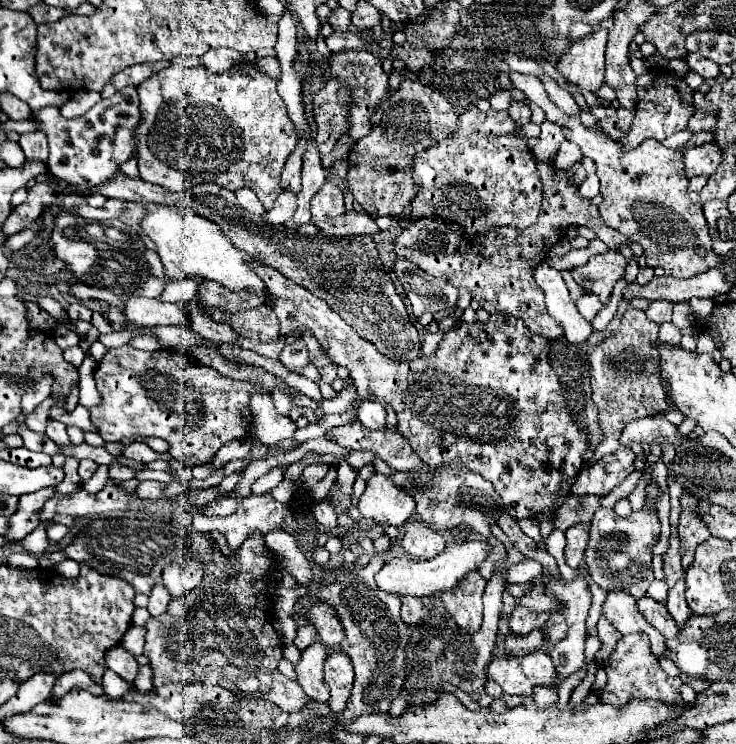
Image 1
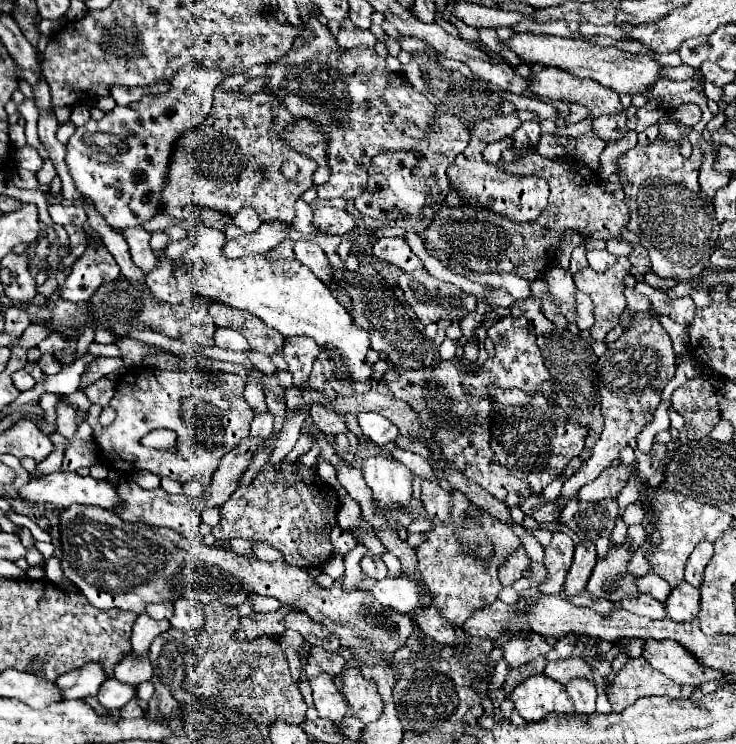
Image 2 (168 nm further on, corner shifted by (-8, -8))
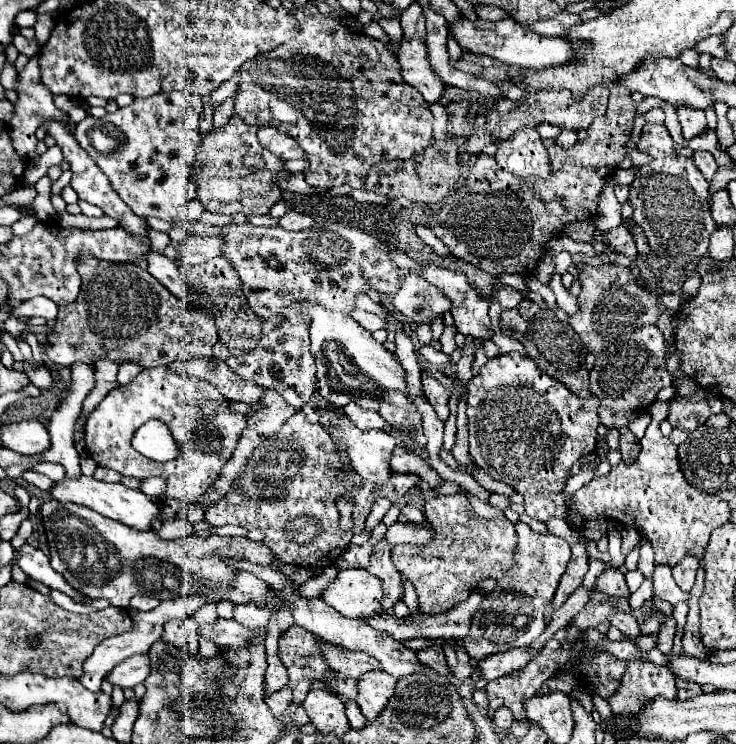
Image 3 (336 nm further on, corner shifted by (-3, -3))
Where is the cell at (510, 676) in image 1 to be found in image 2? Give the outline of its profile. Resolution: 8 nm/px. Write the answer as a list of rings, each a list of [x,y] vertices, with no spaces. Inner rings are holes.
[[[546,674],[526,678],[526,682],[512,690],[510,700],[526,722],[536,722],[548,712],[566,714],[574,710],[564,684],[548,678]]]

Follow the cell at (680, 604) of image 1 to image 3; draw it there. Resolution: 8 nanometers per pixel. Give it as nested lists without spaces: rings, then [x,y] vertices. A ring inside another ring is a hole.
[[[667,565],[655,567],[653,585],[655,585],[655,597],[659,597],[671,605],[677,605],[677,603],[689,599],[689,593],[679,589],[679,585],[675,583],[675,579],[671,575],[671,567],[667,567]]]

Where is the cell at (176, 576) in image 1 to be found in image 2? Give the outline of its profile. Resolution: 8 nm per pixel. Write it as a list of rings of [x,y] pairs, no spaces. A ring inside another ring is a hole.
[[[178,598],[174,602],[174,608],[176,608],[176,612],[170,618],[172,628],[180,628],[180,630],[186,630],[186,632],[196,632],[198,628],[204,626],[204,616],[202,616],[204,604],[192,602],[190,598]]]

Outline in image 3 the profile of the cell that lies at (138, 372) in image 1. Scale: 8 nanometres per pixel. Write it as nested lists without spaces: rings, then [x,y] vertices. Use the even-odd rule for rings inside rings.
[[[169,367],[143,369],[131,383],[111,389],[85,423],[85,447],[89,457],[99,465],[121,473],[123,477],[147,479],[163,477],[167,481],[165,497],[197,501],[219,477],[223,465],[231,459],[235,445],[245,429],[245,415],[231,413],[227,399],[207,381],[175,373]],[[157,419],[171,431],[181,459],[155,463],[131,447],[133,433],[147,421]]]

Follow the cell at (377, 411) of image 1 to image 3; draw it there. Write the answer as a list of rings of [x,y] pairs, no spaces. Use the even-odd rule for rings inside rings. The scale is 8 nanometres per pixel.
[[[349,403],[343,407],[345,415],[361,429],[361,431],[369,431],[369,429],[385,429],[385,421],[379,417],[379,413],[369,411],[359,407],[357,403]]]

